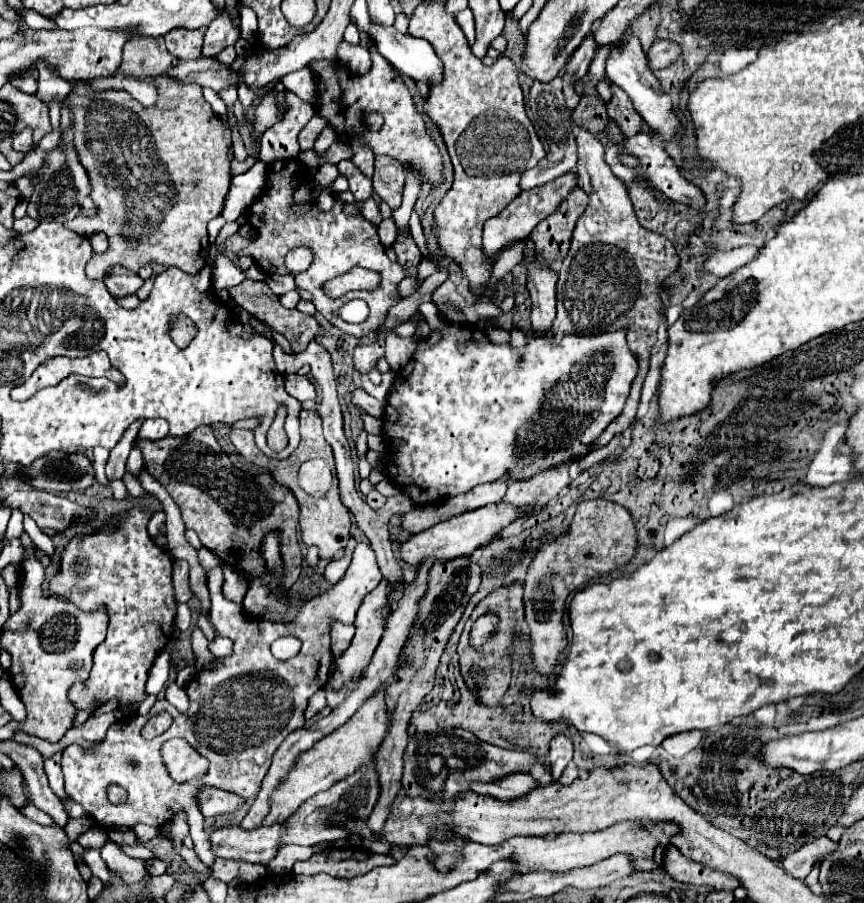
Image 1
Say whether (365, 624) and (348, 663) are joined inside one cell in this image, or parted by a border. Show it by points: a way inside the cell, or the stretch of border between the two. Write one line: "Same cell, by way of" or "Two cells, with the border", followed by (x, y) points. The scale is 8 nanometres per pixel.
Same cell, by way of (362, 644)

